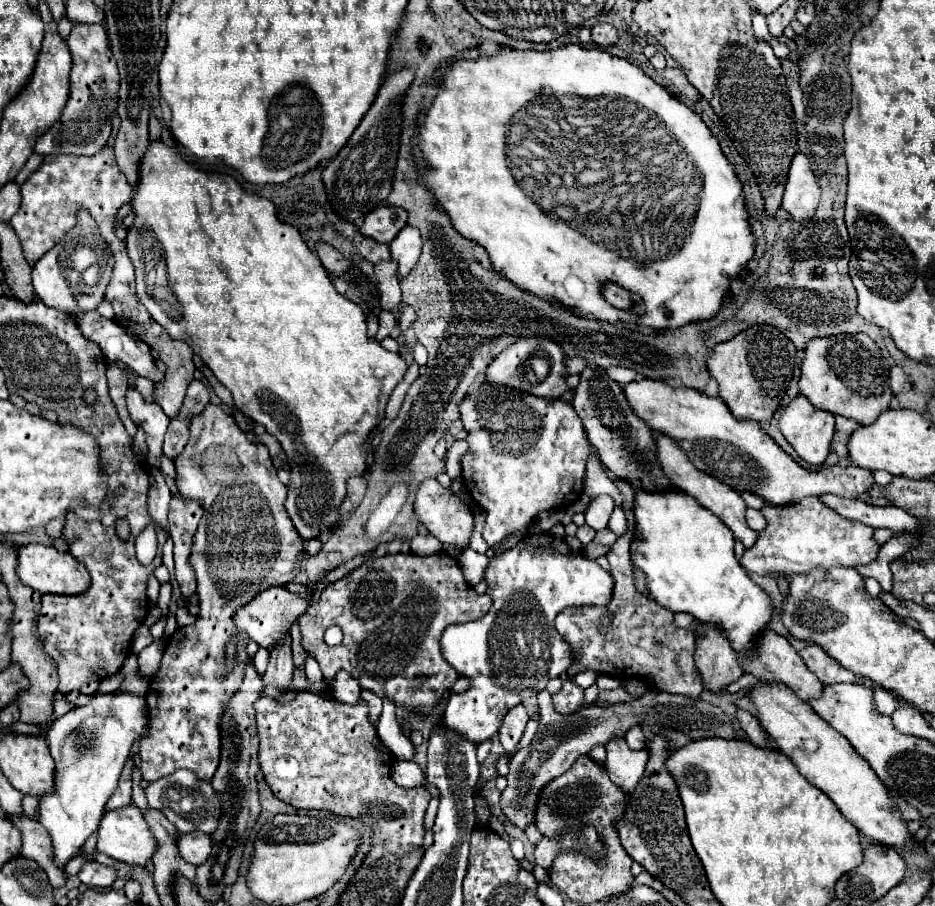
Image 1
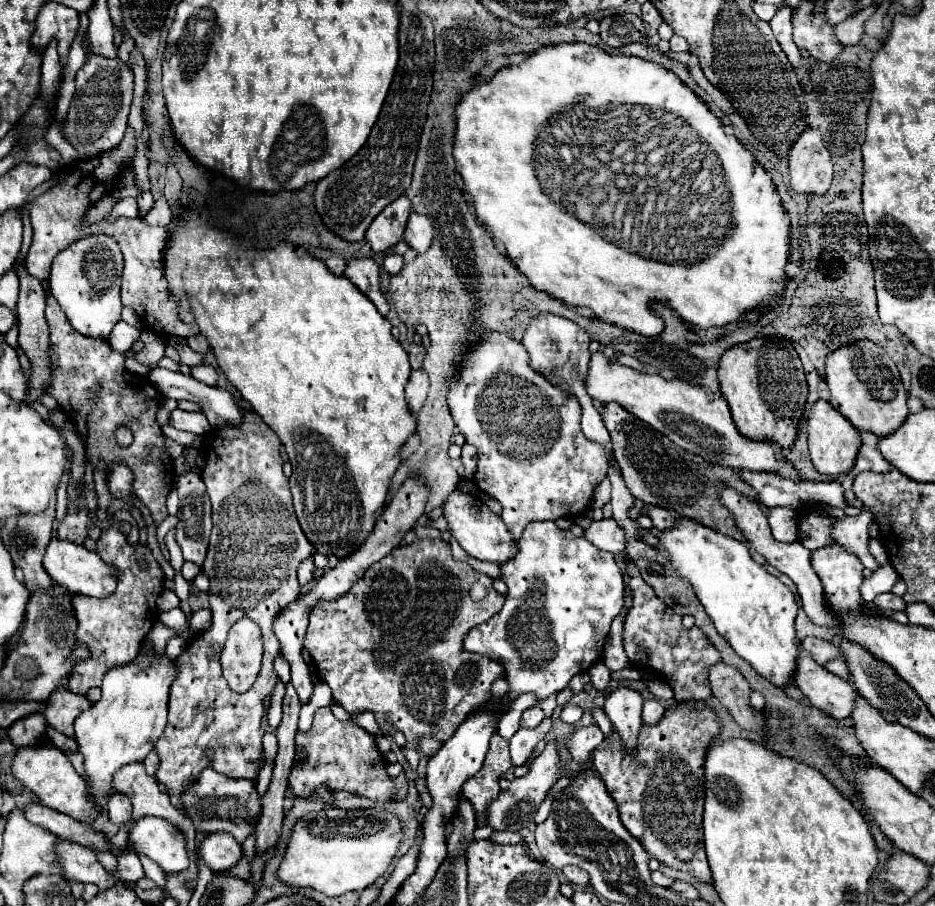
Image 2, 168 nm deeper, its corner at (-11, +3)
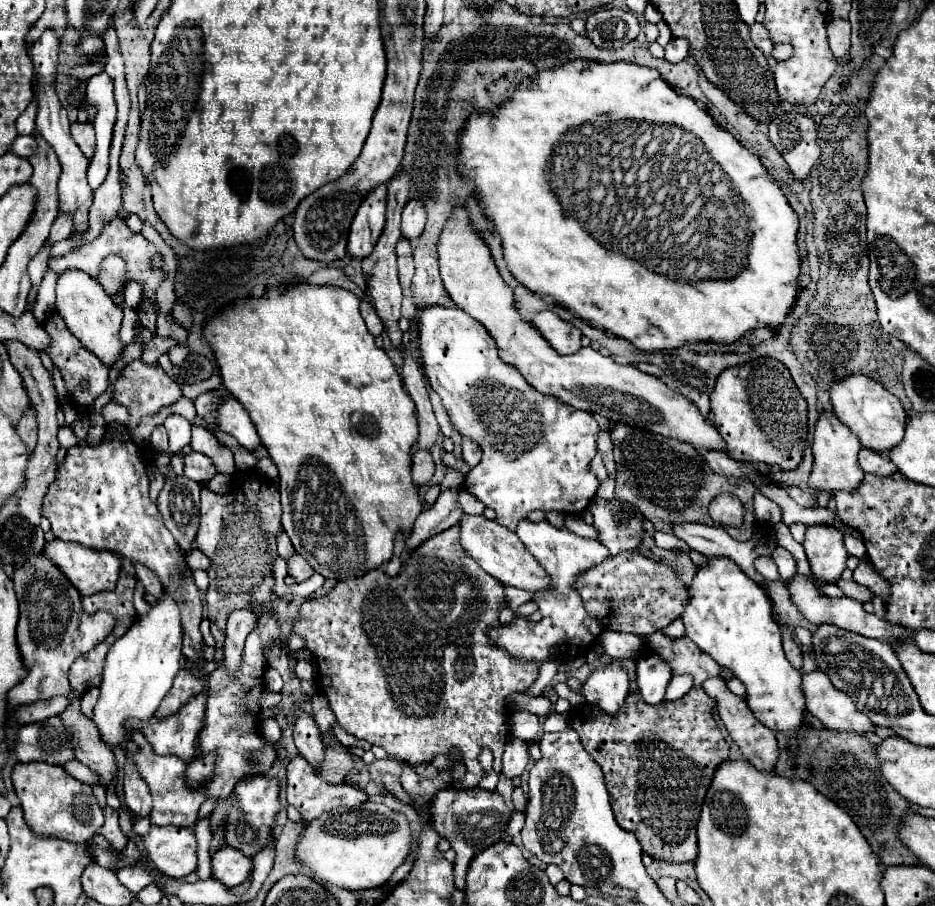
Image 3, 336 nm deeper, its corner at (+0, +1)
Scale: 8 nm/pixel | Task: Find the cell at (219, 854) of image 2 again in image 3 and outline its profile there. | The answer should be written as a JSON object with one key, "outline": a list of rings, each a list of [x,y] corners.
{"outline":[[[224,846],[222,850],[216,850],[210,856],[210,868],[216,880],[220,880],[228,888],[234,888],[242,884],[252,872],[252,860],[240,854],[240,850]]]}

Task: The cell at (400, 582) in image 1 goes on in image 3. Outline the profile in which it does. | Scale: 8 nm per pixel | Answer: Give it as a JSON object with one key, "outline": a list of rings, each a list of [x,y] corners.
{"outline":[[[452,526],[450,530],[444,530],[428,540],[424,540],[416,550],[410,552],[410,556],[402,562],[398,576],[388,576],[382,568],[374,568],[370,572],[366,572],[364,576],[352,578],[352,580],[344,580],[344,582],[336,582],[336,586],[326,594],[326,596],[318,596],[318,598],[310,598],[306,600],[296,618],[292,620],[292,632],[298,634],[300,638],[304,638],[306,642],[306,650],[314,656],[316,662],[316,682],[320,692],[326,696],[330,708],[336,714],[336,722],[350,734],[370,742],[370,744],[378,744],[382,746],[390,756],[400,758],[402,762],[414,766],[418,762],[430,762],[434,754],[446,754],[450,748],[458,748],[464,756],[464,766],[466,766],[466,774],[460,780],[464,790],[472,790],[478,786],[478,782],[482,780],[482,776],[486,774],[482,770],[482,766],[478,764],[478,754],[484,746],[488,746],[494,752],[494,772],[502,772],[502,752],[504,752],[504,742],[510,736],[510,728],[508,728],[508,710],[506,710],[506,702],[504,698],[510,692],[526,692],[528,686],[536,680],[538,672],[536,666],[528,664],[528,666],[520,666],[512,656],[508,656],[502,648],[494,646],[488,638],[486,638],[486,628],[498,624],[498,612],[500,612],[500,604],[506,600],[506,594],[502,590],[502,584],[496,582],[496,578],[492,578],[490,574],[486,574],[480,566],[476,566],[476,562],[472,562],[472,558],[468,558],[464,554],[464,550],[458,544],[458,526]]]}

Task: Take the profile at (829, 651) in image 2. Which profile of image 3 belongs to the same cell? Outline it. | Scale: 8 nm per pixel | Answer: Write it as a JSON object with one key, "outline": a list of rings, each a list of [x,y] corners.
{"outline":[[[784,638],[782,644],[784,644],[784,654],[786,654],[788,662],[790,662],[794,668],[800,670],[800,668],[802,668],[802,650],[800,650],[800,646],[794,642],[794,638]]]}

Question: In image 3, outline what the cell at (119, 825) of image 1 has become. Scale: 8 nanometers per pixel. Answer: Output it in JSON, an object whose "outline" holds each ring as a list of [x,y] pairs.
{"outline":[[[150,826],[150,832],[146,836],[142,836],[142,840],[144,840],[144,848],[146,848],[150,862],[166,876],[184,878],[196,870],[196,838],[190,828]]]}

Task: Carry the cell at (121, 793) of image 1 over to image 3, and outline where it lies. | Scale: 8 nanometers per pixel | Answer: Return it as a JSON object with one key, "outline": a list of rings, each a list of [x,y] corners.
{"outline":[[[110,806],[104,808],[104,824],[100,828],[100,834],[104,834],[104,838],[110,842],[110,846],[118,848],[118,850],[124,850],[126,846],[126,836],[122,834],[120,830],[120,824],[118,824],[118,812]]]}

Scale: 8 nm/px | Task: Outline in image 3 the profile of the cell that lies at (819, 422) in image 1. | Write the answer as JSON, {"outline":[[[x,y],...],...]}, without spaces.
{"outline":[[[822,412],[814,424],[814,440],[812,440],[814,468],[812,468],[808,484],[816,490],[826,490],[826,492],[854,490],[864,476],[862,468],[858,466],[860,448],[862,448],[860,440],[846,426],[842,426],[832,412]]]}

